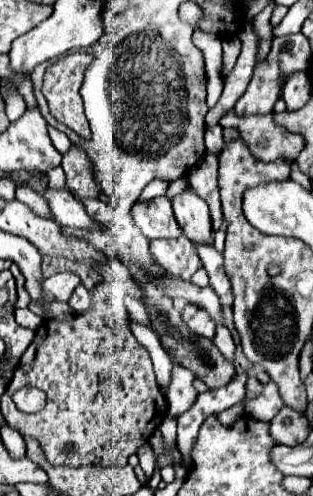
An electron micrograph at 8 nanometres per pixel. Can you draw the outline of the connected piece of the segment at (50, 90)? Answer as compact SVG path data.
M70 53L70 55L58 59L56 63L52 63L46 69L44 87L42 87L42 93L44 93L46 101L48 101L52 117L62 121L64 125L68 125L82 139L90 139L90 127L88 127L88 121L86 121L86 115L84 115L84 107L82 107L82 99L80 99L80 85L84 81L84 69L88 67L90 59L92 59L90 53Z

